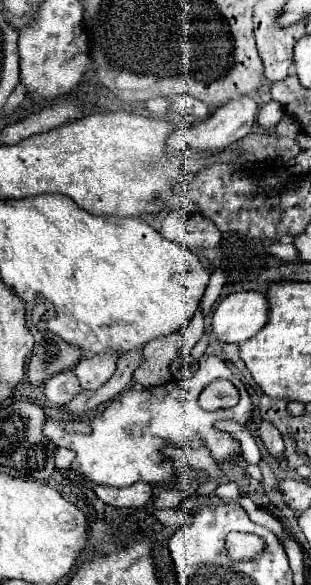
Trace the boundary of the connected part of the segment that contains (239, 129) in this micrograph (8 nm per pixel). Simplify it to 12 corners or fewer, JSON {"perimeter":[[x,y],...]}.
{"perimeter":[[230,100],[202,124],[178,128],[170,154],[222,150],[254,128],[258,104]]}

